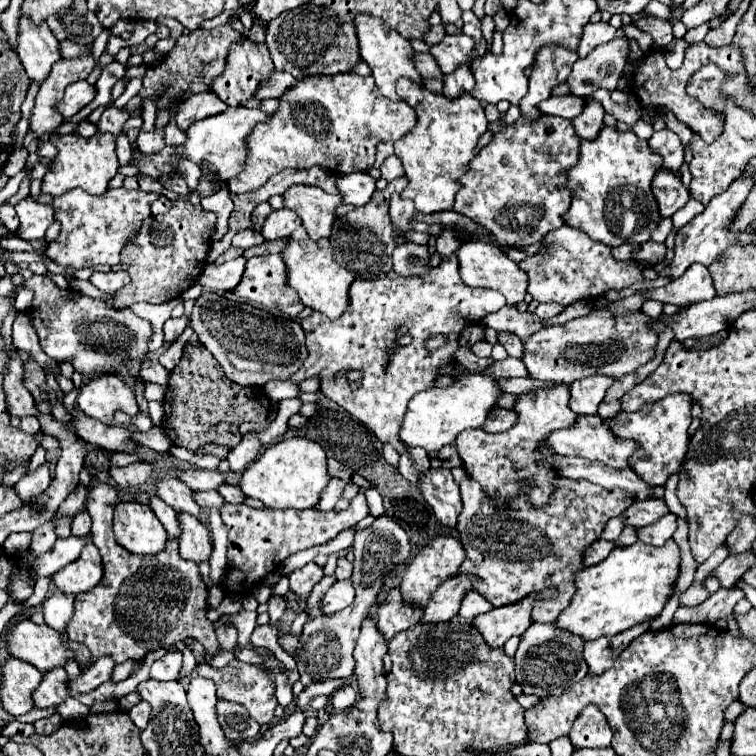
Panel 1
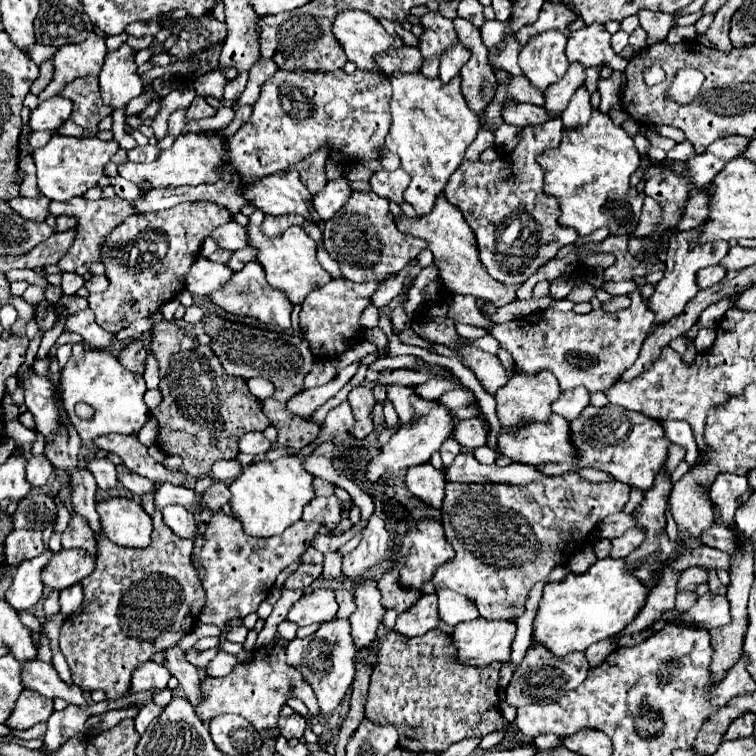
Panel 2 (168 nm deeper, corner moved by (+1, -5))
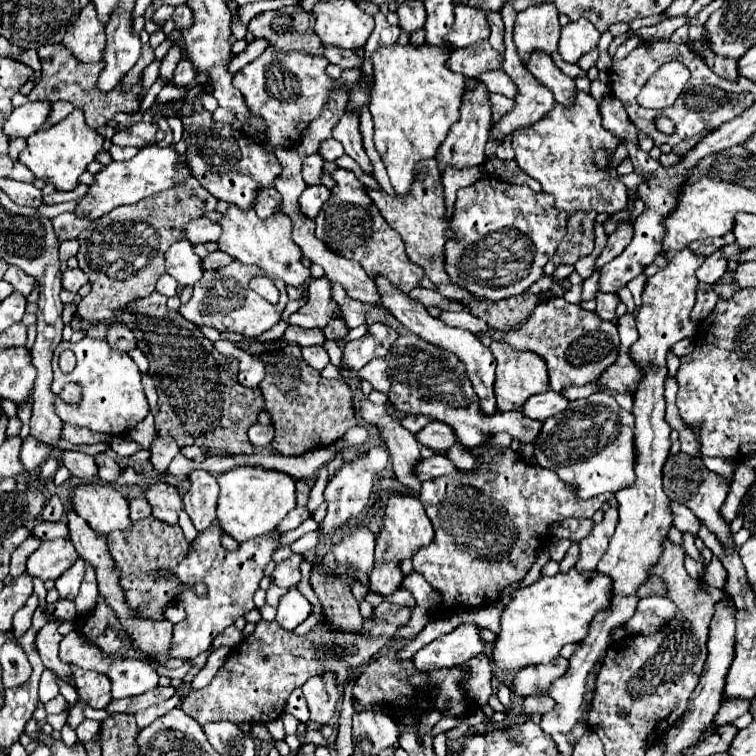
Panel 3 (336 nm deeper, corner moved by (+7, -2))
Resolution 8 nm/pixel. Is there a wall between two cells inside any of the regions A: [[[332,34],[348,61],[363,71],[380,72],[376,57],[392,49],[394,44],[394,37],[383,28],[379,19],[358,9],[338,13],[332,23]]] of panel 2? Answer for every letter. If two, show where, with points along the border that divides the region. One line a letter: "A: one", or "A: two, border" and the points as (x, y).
A: one

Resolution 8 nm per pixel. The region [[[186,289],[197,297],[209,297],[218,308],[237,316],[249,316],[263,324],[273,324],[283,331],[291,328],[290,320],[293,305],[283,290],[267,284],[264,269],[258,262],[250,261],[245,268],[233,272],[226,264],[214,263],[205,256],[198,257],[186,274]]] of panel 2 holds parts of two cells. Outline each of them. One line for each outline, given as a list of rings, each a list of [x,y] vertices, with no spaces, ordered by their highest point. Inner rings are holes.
[[[205,256],[198,257],[186,274],[186,289],[197,297],[209,297],[209,294],[229,283],[233,276],[232,269],[226,264],[214,263]]]
[[[250,261],[245,268],[233,272],[229,283],[224,284],[222,288],[209,294],[209,299],[218,308],[222,308],[224,312],[230,312],[237,316],[249,316],[254,320],[258,320],[263,324],[273,324],[280,327],[283,331],[289,331],[291,328],[290,320],[293,305],[290,303],[288,296],[283,290],[273,288],[267,284],[264,269],[258,262]]]

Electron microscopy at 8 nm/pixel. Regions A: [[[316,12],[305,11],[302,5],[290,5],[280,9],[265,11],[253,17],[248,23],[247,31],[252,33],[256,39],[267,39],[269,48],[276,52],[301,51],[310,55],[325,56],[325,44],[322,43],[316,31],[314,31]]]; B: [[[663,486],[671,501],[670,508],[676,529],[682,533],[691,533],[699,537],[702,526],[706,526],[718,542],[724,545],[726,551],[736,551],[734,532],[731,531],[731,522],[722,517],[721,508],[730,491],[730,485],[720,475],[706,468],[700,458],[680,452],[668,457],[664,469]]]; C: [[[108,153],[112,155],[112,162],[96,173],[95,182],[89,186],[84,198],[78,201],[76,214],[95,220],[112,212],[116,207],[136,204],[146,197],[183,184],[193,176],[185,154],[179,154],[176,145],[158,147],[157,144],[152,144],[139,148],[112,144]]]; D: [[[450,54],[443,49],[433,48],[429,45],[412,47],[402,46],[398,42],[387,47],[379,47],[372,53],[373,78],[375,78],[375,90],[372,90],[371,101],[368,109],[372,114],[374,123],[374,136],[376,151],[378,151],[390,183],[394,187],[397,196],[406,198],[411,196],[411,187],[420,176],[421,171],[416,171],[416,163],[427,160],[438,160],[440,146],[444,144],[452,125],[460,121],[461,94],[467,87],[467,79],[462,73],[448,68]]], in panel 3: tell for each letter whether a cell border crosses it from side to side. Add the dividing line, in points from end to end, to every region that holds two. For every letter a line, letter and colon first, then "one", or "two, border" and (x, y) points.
A: one
B: two, border (671, 502), (677, 501), (687, 506), (703, 525)
C: two, border (140, 148), (128, 160), (112, 160)
D: one

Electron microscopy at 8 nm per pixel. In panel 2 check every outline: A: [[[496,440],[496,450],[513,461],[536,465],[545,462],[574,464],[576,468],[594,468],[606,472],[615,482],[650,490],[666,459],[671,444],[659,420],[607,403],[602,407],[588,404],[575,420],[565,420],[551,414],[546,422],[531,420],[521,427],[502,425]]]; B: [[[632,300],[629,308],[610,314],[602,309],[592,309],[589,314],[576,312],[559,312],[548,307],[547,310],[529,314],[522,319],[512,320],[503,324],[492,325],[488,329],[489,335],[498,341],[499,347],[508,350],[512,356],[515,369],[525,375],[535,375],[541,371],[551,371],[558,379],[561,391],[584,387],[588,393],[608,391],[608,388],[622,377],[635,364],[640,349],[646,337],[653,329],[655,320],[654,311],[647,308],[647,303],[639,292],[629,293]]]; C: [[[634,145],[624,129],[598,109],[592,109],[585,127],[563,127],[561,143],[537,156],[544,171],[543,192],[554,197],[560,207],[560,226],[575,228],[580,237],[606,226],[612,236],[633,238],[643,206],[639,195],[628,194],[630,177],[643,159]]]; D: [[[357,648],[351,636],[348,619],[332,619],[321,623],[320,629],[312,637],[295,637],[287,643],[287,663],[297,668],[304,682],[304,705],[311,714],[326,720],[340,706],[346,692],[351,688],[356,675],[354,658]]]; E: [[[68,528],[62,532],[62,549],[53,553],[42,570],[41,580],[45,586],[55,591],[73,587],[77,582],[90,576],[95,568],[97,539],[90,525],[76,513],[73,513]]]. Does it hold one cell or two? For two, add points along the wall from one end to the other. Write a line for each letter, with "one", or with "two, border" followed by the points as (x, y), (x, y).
A: two, border (569, 421), (569, 440), (576, 451), (575, 463)
B: one
C: one
D: two, border (306, 681), (315, 695), (318, 716)
E: two, border (62, 548), (78, 547), (85, 550), (93, 558)

